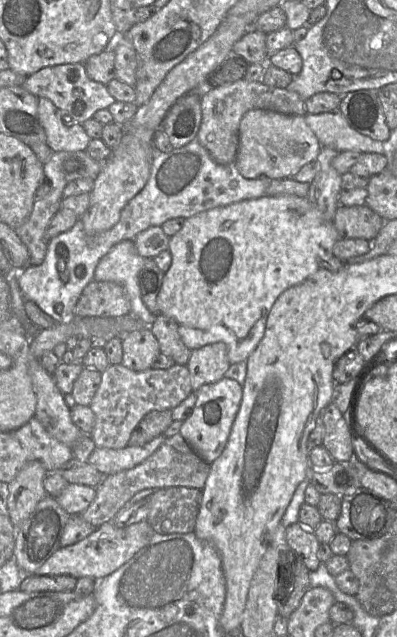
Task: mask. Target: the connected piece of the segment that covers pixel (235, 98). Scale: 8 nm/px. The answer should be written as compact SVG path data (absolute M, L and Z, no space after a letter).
M242 79L227 86L211 89L201 97L202 120L196 139L208 150L217 164L235 163L241 119L246 112L254 109L270 110L286 115L304 116L307 113L299 94L287 88L276 88Z

